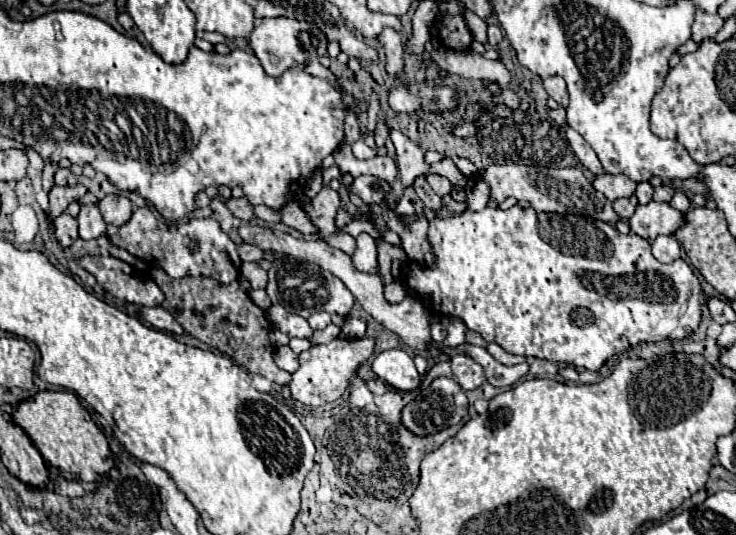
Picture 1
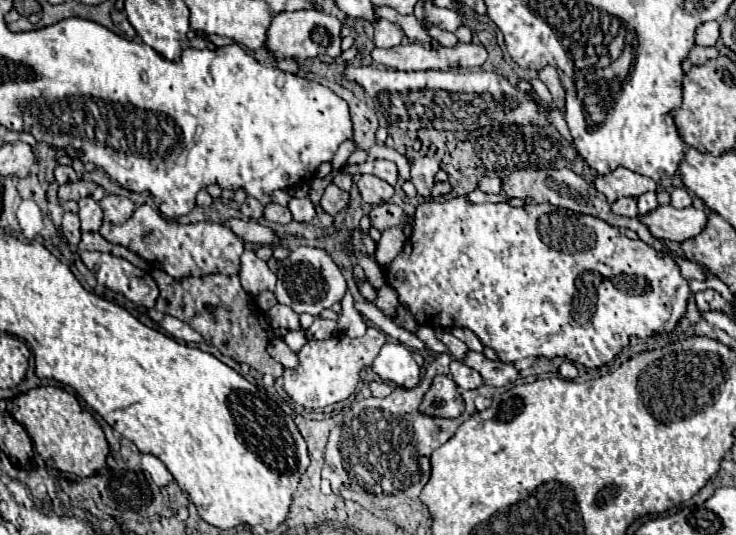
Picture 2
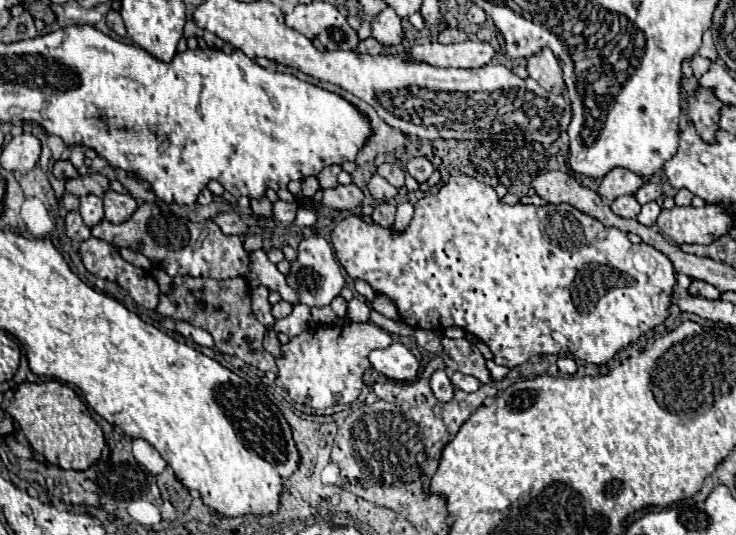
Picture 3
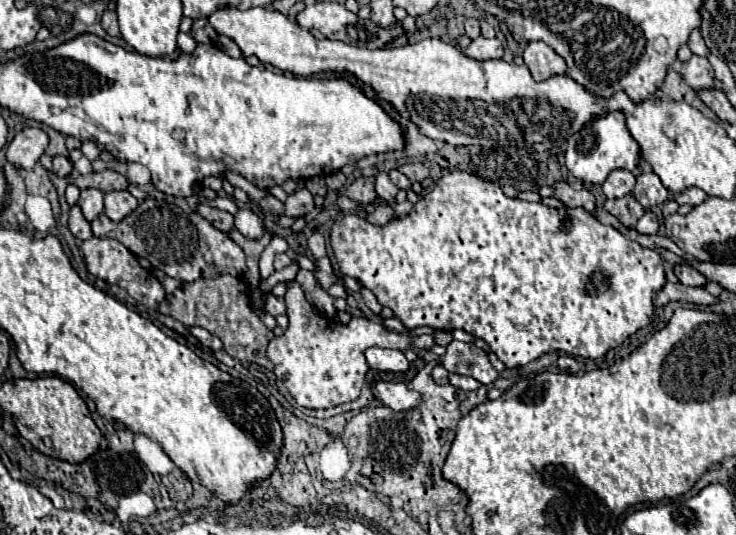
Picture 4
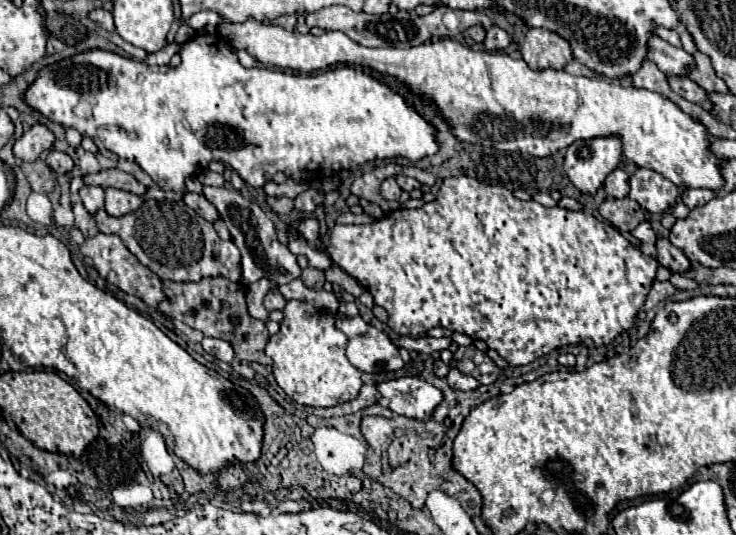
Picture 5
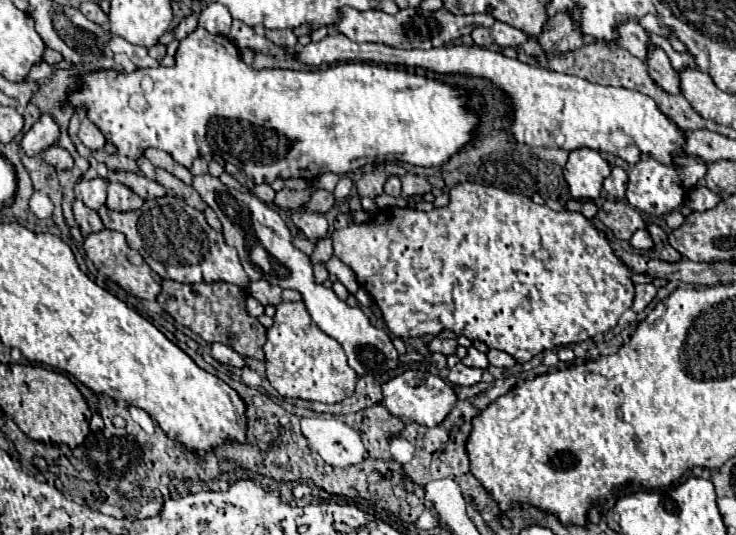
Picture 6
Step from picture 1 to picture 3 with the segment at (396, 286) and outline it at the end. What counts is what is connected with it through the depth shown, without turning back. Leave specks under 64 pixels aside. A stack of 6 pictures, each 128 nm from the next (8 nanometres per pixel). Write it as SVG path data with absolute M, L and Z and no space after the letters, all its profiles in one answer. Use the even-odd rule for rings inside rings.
M378 294L376 300L372 302L372 308L374 308L376 312L384 314L386 318L392 318L392 320L398 320L398 318L400 318L400 316L398 316L398 310L396 310L396 306L394 306L394 302L392 302L388 296Z

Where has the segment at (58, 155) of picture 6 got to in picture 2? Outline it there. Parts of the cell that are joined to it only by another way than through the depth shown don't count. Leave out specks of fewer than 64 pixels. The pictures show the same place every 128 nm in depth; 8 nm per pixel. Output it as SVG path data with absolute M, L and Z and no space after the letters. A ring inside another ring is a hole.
M56 166L54 176L56 176L58 184L66 184L66 182L76 182L78 180L78 174L74 172L72 166Z

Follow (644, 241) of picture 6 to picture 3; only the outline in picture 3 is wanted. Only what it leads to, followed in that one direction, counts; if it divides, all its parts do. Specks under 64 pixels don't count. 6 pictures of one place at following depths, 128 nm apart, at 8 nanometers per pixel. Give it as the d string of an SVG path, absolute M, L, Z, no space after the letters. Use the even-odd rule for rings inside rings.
M656 202L644 204L644 206L642 206L642 212L640 212L640 216L638 216L638 222L640 222L642 226L654 226L656 220L658 220L658 216L660 216L660 210L662 210L662 208L660 208Z

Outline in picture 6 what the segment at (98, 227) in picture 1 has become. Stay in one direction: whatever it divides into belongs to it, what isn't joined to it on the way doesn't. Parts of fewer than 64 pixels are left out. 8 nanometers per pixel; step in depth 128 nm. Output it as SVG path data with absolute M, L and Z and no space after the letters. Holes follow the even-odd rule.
M92 178L92 180L80 180L76 186L74 186L74 192L76 196L92 210L98 210L104 202L106 202L106 186L108 186L108 180L106 178Z

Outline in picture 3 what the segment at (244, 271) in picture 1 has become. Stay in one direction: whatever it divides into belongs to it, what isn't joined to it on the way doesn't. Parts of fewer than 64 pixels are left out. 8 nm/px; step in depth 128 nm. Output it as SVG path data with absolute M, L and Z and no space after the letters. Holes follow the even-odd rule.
M256 250L250 256L250 286L268 286L268 290L274 290L282 296L282 300L290 304L298 304L298 292L292 290L286 282L286 276L280 274L280 270L268 260L264 250Z

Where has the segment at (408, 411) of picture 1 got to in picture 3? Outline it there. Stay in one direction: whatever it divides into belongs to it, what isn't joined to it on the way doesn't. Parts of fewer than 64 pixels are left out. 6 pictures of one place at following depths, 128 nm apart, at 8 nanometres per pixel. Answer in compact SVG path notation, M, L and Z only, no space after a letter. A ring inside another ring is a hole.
M436 370L436 372L432 374L432 378L430 378L430 384L432 384L432 392L434 392L434 396L436 396L438 400L450 400L450 398L452 398L454 388L452 388L452 382L450 382L450 378L446 376L444 370Z

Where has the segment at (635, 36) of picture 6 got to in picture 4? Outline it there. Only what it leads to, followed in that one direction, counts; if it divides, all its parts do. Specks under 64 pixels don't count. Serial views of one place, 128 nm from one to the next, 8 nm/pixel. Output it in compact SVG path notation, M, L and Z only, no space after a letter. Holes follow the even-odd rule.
M692 56L688 62L680 62L678 72L684 78L684 82L694 90L700 90L700 88L720 90L720 82L714 80L712 76L712 66L702 56Z

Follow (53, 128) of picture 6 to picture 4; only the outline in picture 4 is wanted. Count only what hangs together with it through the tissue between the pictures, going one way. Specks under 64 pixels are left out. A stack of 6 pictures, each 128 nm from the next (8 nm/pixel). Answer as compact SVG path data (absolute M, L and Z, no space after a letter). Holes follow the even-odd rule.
M24 128L10 142L6 158L8 158L8 162L18 164L18 166L28 170L40 160L40 156L48 148L48 142L50 140L48 140L48 134L44 130L40 130L40 128Z

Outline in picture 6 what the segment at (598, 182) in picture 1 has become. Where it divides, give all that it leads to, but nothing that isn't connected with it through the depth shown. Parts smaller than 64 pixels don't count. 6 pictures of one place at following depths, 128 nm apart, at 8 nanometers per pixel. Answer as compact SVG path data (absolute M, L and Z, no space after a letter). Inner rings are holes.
M614 166L610 176L604 180L604 190L616 198L624 198L624 192L626 192L626 184L628 184L628 176L622 168Z

